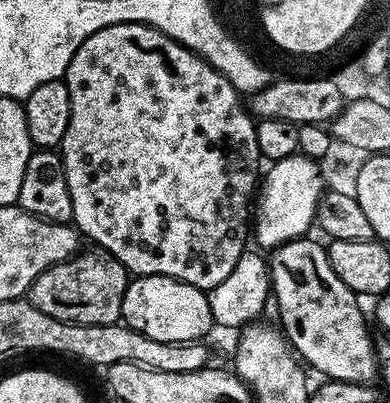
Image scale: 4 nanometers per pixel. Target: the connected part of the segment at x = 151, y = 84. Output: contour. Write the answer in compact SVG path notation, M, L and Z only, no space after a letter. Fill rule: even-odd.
M118 24L105 30L97 30L73 54L67 67L65 83L69 90L71 113L69 126L65 130L65 138L61 145L61 155L65 166L65 182L69 186L69 198L73 202L71 219L74 227L84 237L92 240L92 245L108 252L114 260L119 260L126 266L128 273L141 276L171 276L174 280L184 280L204 290L210 290L223 278L228 277L237 260L244 252L246 240L249 240L249 216L247 207L253 204L253 193L257 188L257 178L260 175L261 157L257 146L256 121L245 107L240 92L229 80L219 73L210 62L190 52L183 44L178 44L156 28L147 24Z

